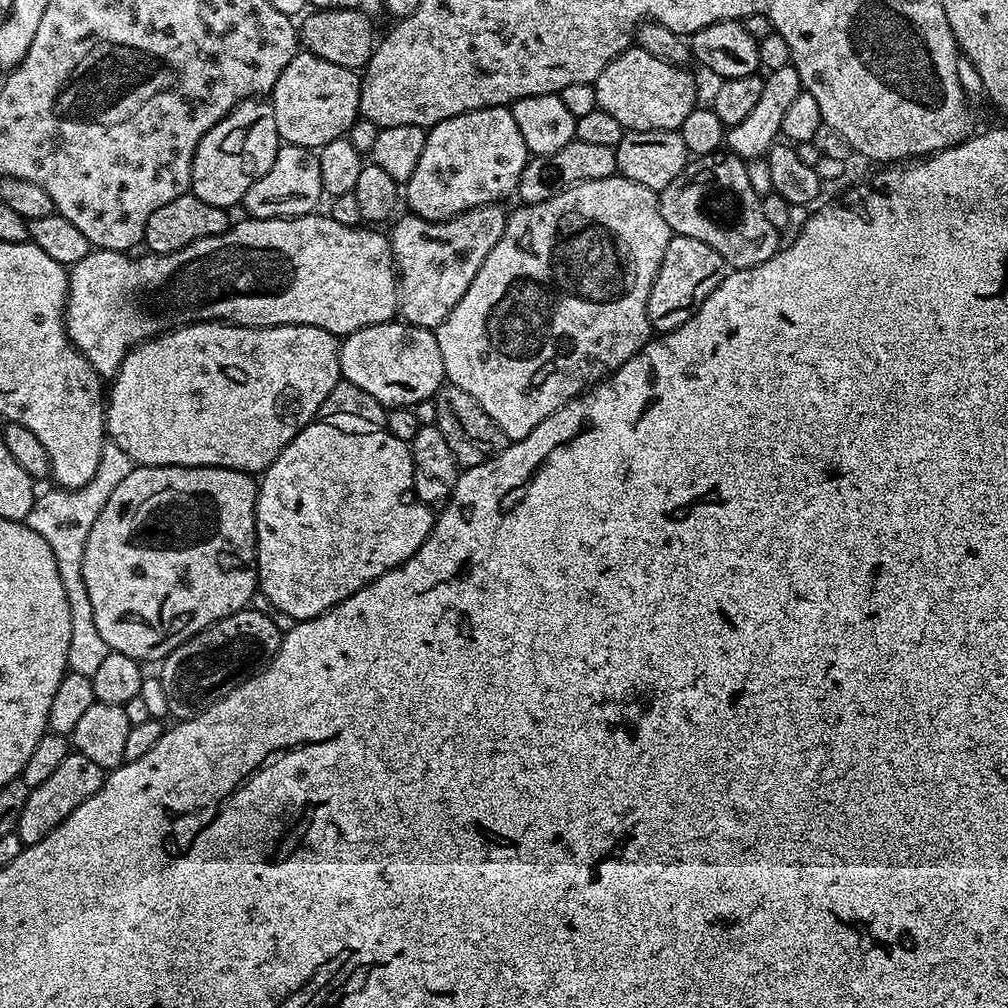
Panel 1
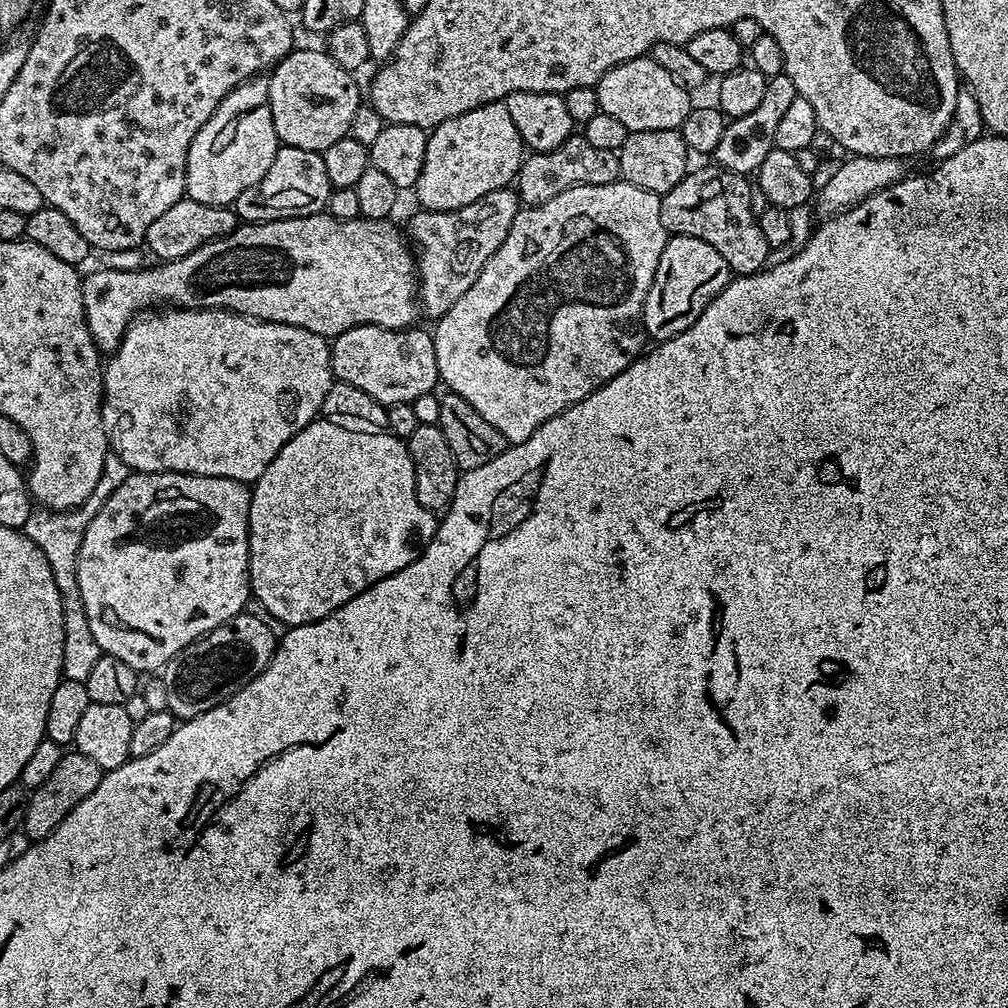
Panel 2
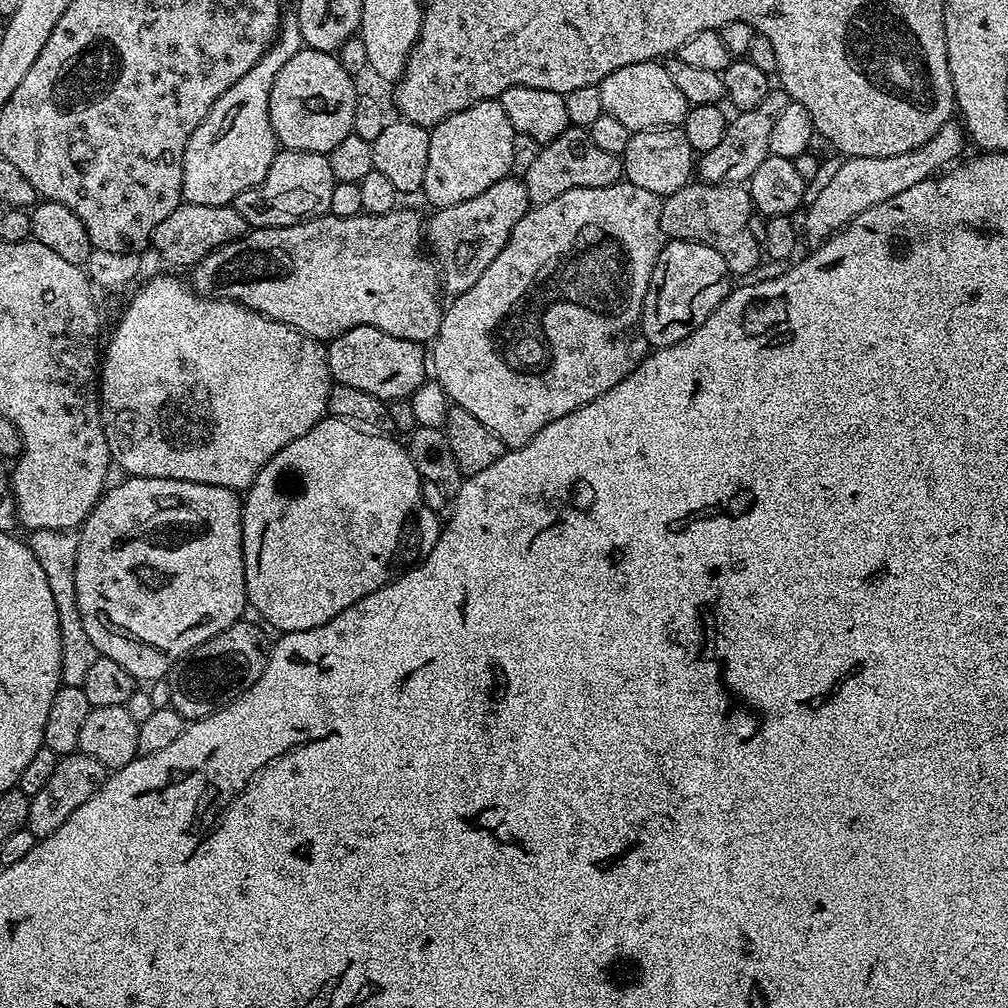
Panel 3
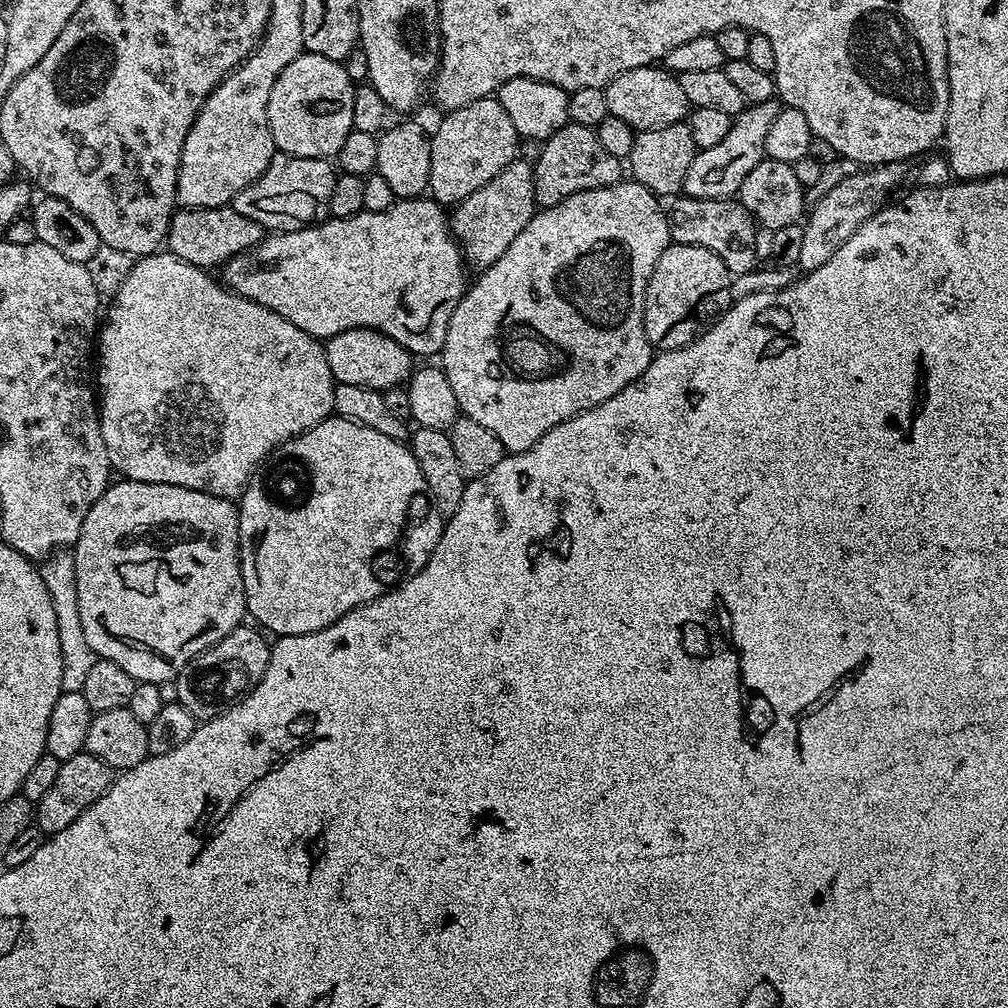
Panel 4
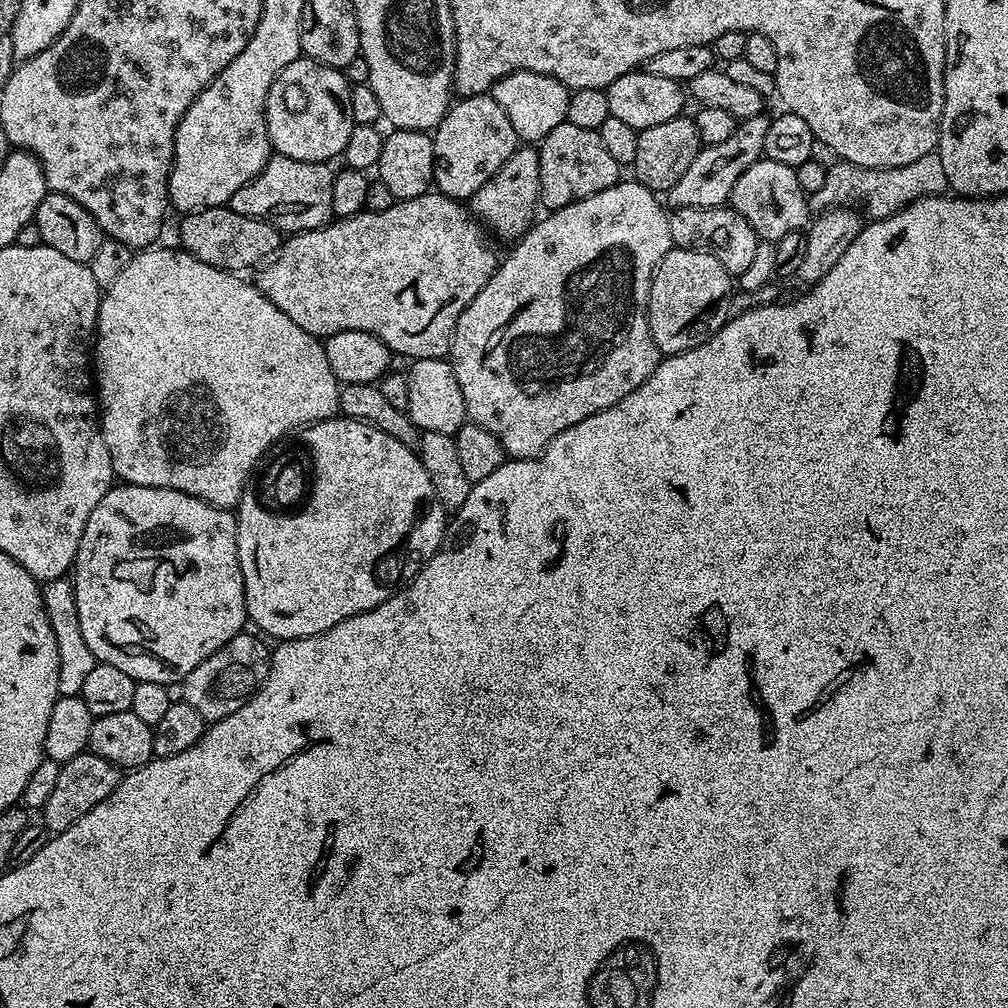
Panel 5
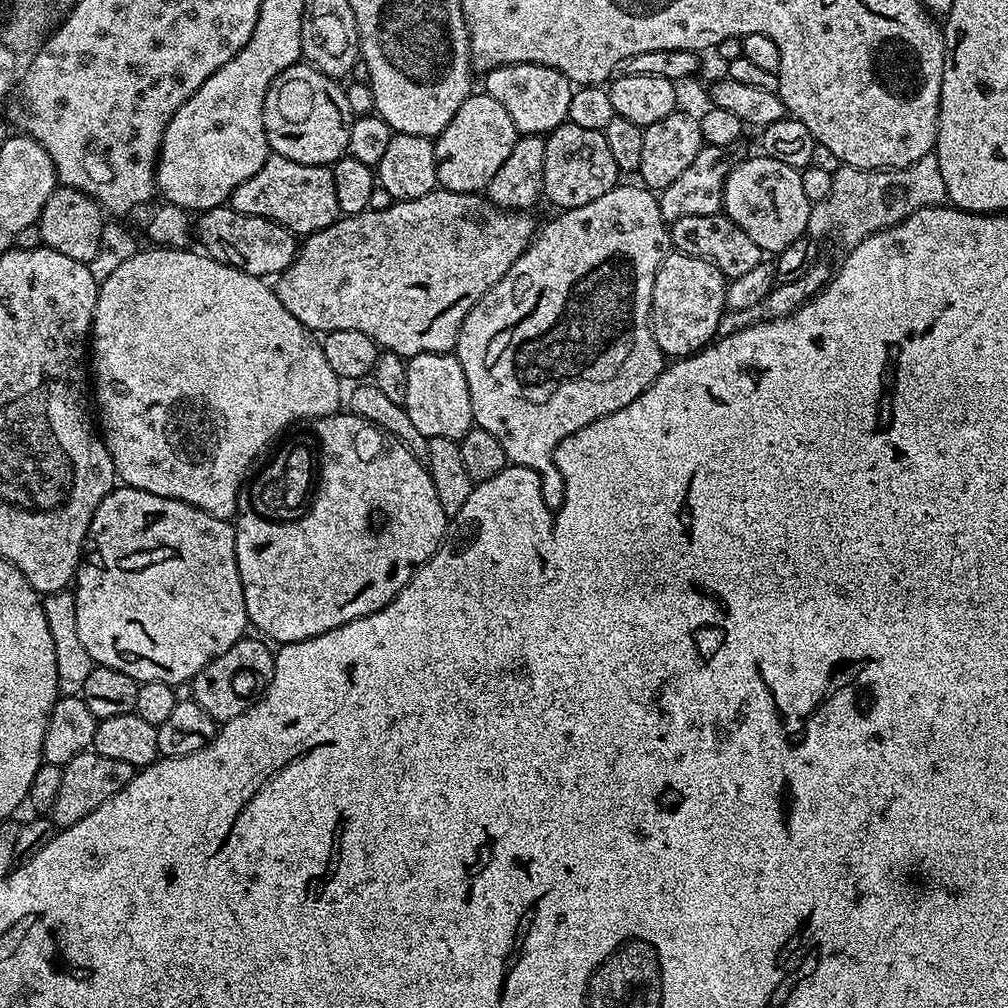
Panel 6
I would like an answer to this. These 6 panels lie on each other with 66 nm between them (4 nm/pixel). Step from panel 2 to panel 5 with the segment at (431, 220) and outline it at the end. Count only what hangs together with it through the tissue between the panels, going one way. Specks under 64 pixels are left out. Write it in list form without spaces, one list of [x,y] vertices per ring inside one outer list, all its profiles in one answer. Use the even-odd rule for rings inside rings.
[[[520,146],[514,154],[510,154],[510,158],[506,158],[502,170],[498,170],[498,174],[494,174],[482,190],[473,194],[470,212],[489,233],[492,231],[500,240],[515,242],[532,227],[538,216],[536,208],[539,204],[540,153],[535,147]]]

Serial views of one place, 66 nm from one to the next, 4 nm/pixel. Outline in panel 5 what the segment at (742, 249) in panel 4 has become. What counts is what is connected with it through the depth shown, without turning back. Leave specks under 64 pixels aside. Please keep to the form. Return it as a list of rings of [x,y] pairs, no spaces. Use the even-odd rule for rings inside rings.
[[[686,206],[672,208],[668,221],[670,222],[670,238],[678,248],[689,248],[699,252],[709,252],[726,266],[733,277],[739,278],[754,262],[754,250],[762,243],[756,231],[731,206],[707,208],[706,206]]]

